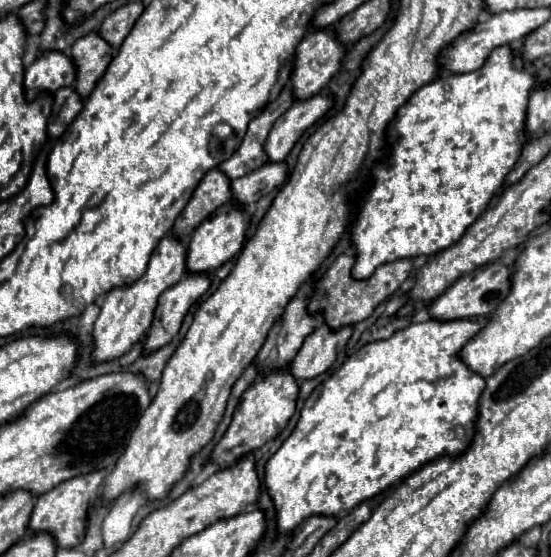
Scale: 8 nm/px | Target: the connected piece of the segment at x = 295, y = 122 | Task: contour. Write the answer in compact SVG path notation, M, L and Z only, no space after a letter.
M316 94L308 100L296 100L290 110L286 110L270 130L266 140L266 154L270 160L278 162L288 156L292 146L298 138L316 122L320 120L330 108L334 106L334 96Z

